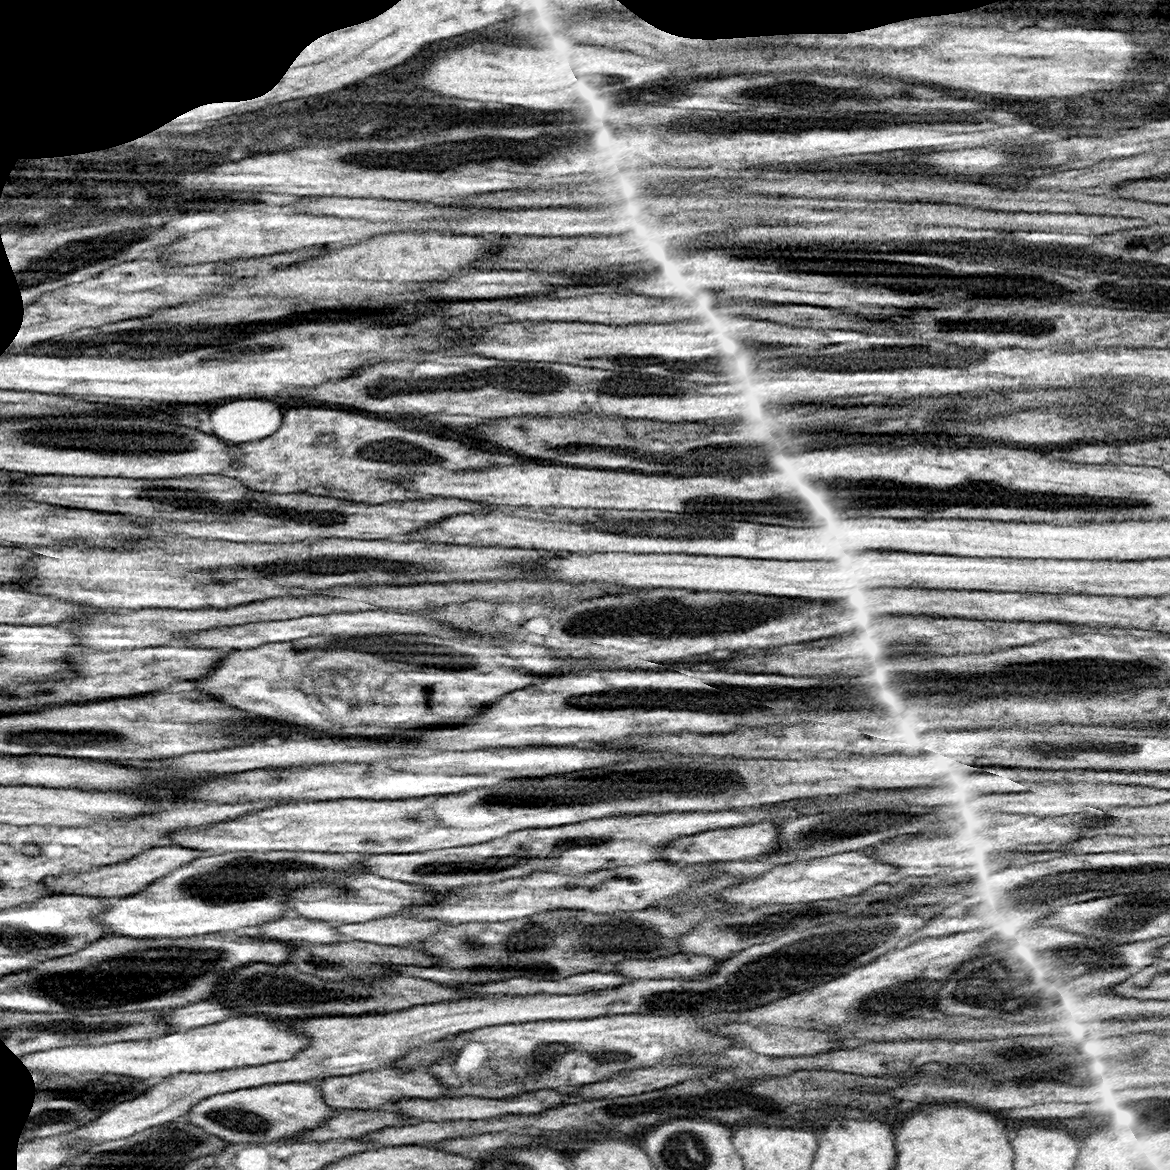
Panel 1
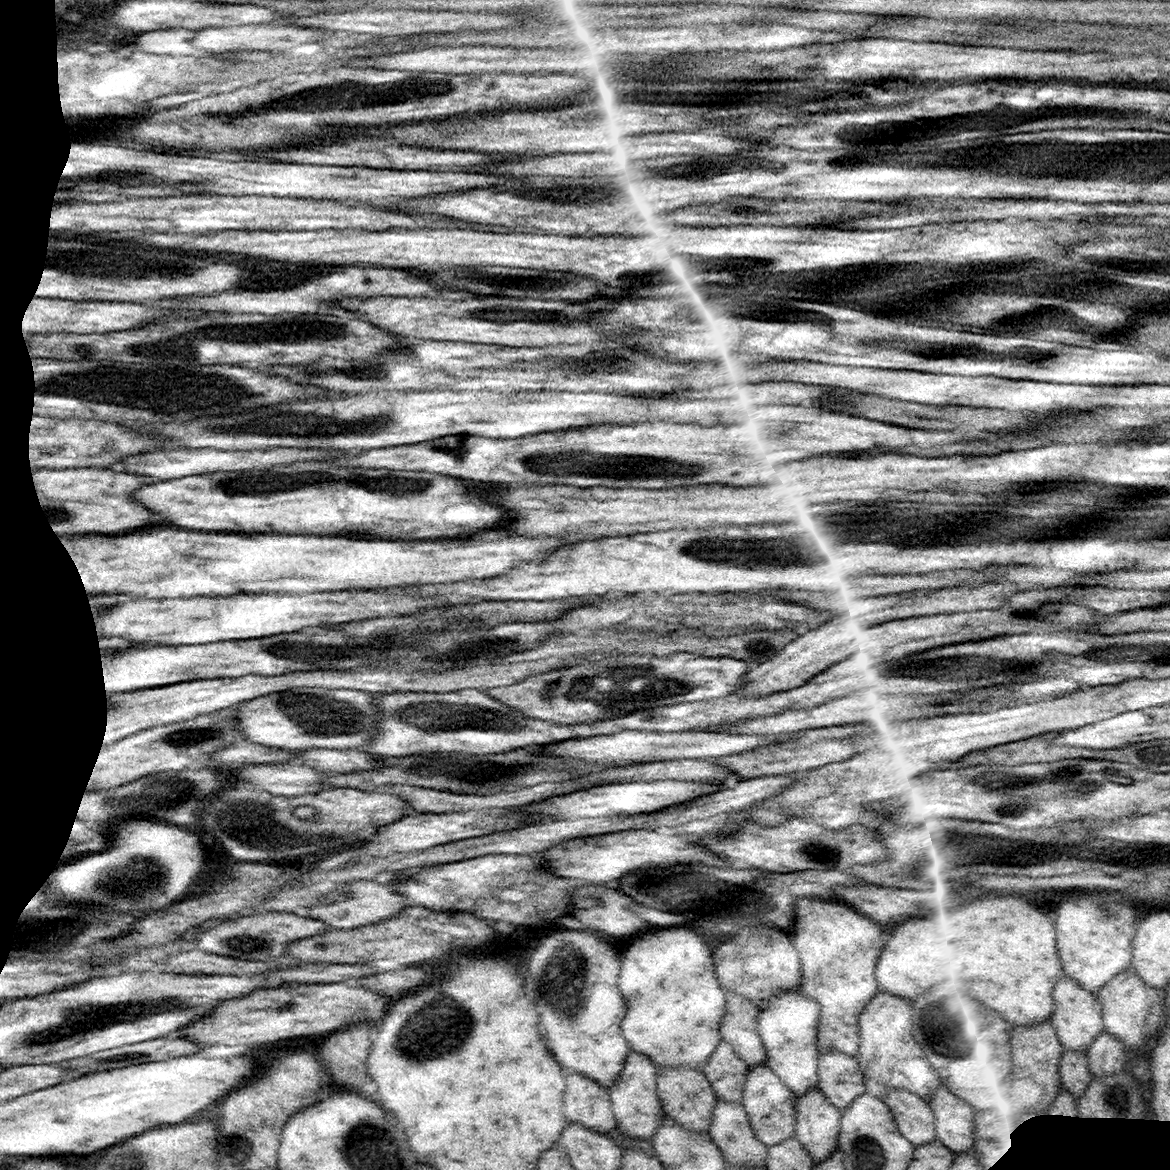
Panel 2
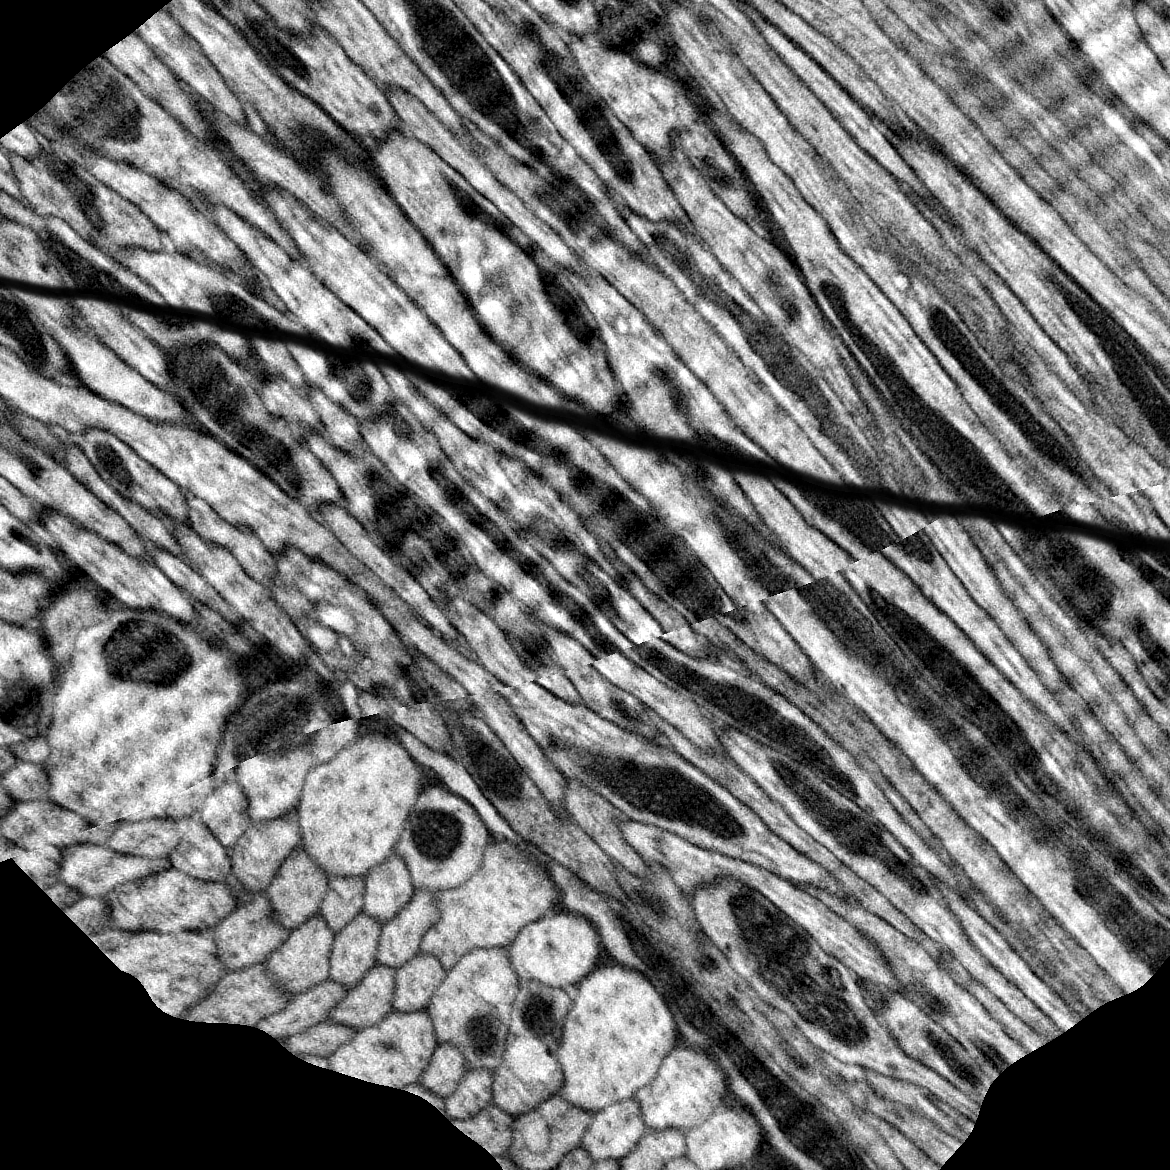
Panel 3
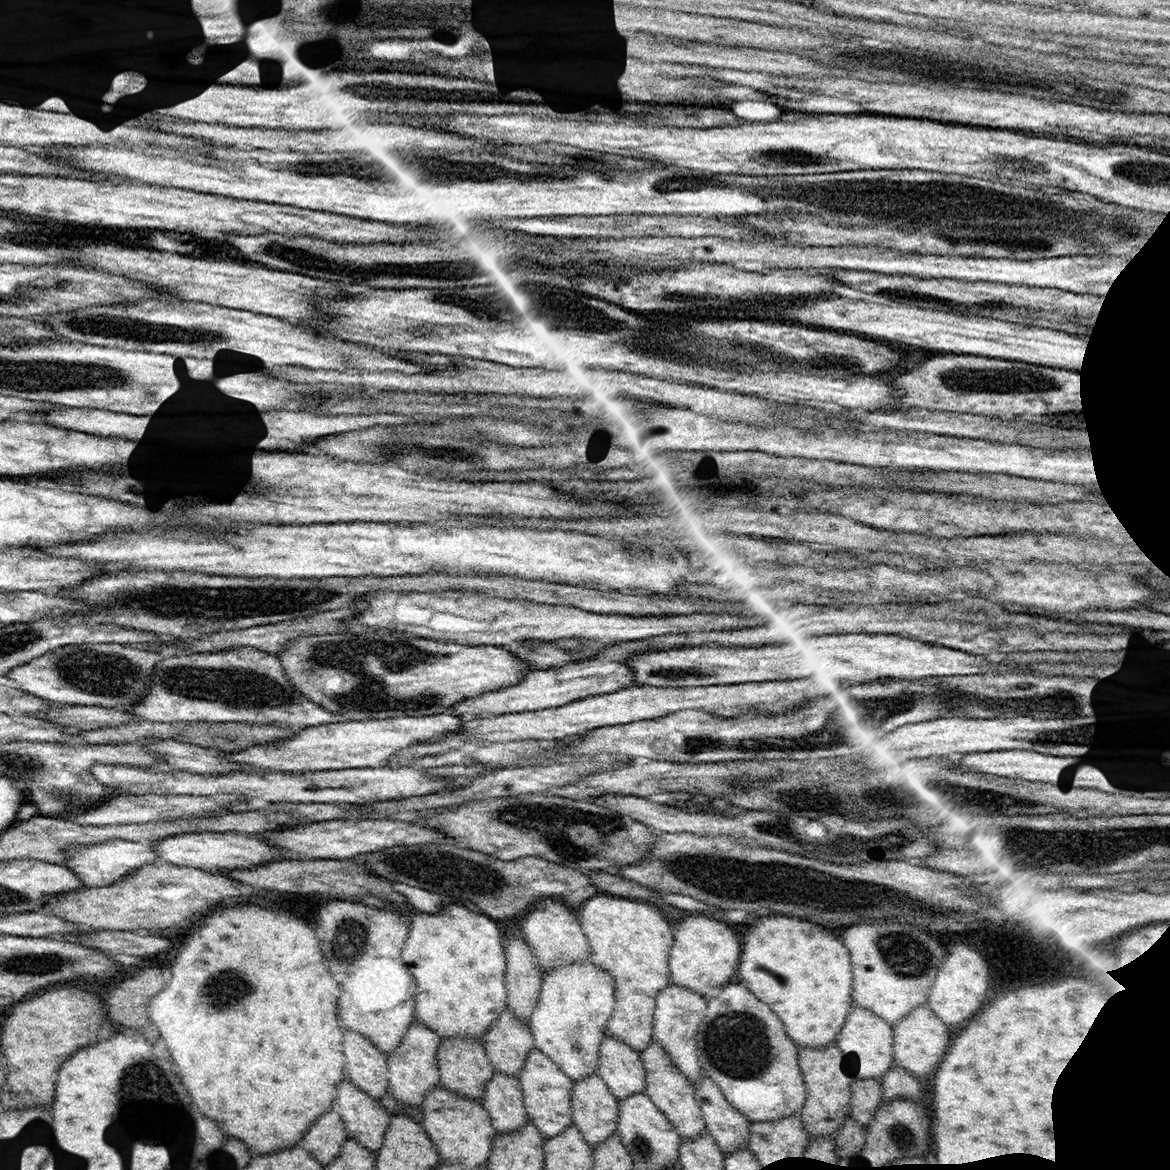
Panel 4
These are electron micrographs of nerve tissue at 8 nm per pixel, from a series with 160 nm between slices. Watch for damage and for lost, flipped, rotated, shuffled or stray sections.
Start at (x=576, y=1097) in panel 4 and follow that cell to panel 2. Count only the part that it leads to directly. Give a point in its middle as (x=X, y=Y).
(x=819, y=1122)

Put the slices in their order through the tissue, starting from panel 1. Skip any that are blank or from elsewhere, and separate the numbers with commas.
1, 3, 2, 4

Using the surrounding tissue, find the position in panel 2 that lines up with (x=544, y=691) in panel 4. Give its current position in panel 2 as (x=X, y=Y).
(x=731, y=693)

